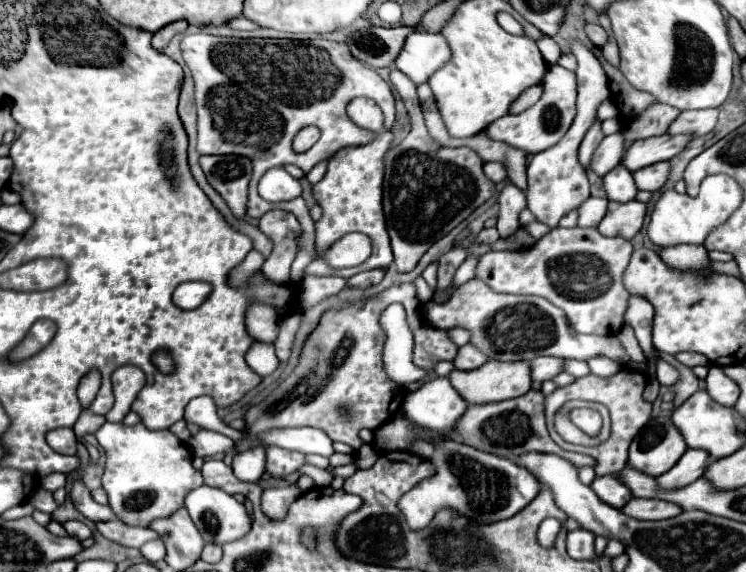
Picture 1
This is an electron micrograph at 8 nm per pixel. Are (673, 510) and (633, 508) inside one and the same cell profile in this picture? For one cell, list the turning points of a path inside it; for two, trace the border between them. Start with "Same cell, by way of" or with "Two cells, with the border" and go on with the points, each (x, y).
Same cell, by way of (655, 514)

